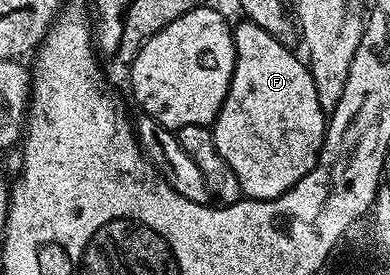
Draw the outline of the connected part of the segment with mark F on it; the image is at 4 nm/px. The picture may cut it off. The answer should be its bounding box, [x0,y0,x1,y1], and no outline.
[213,19,329,200]

